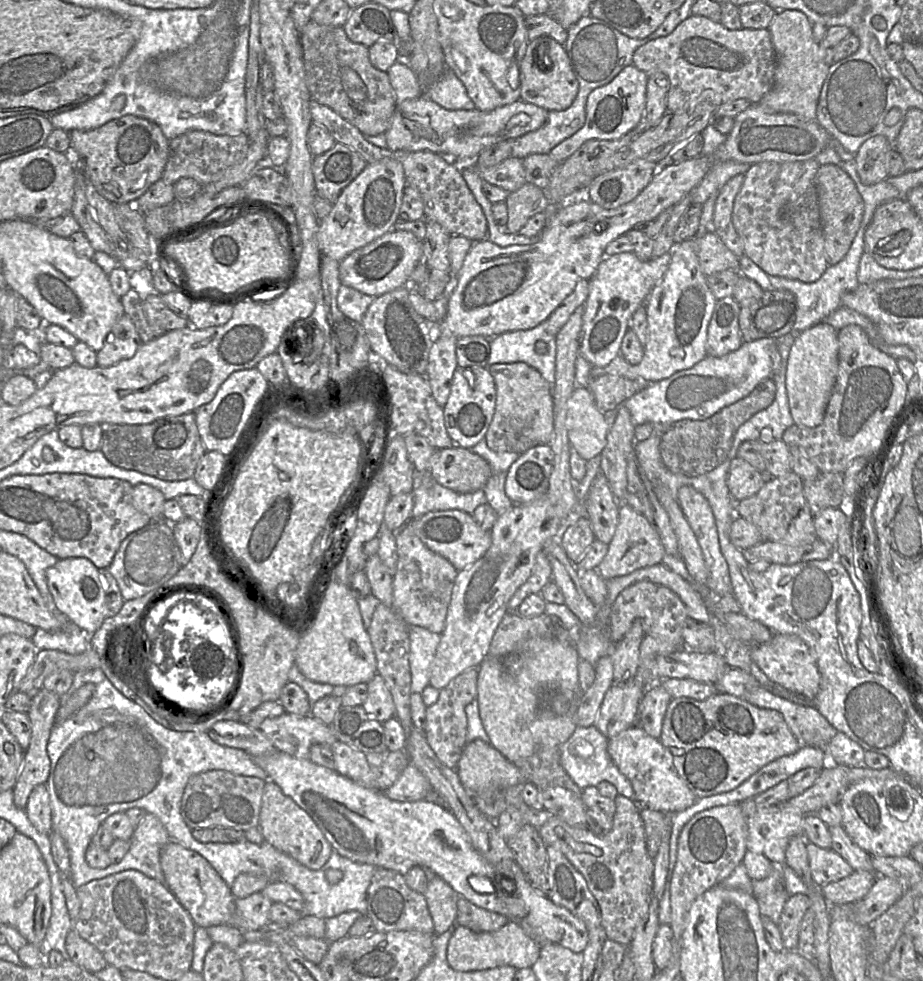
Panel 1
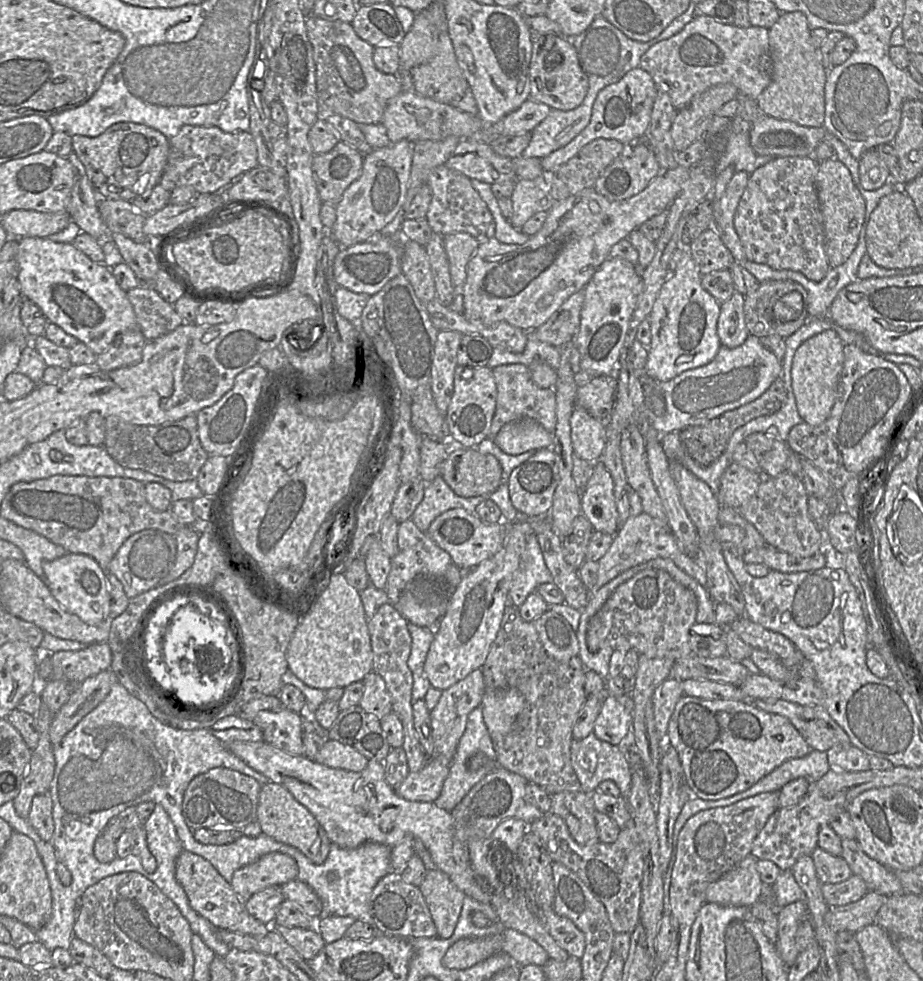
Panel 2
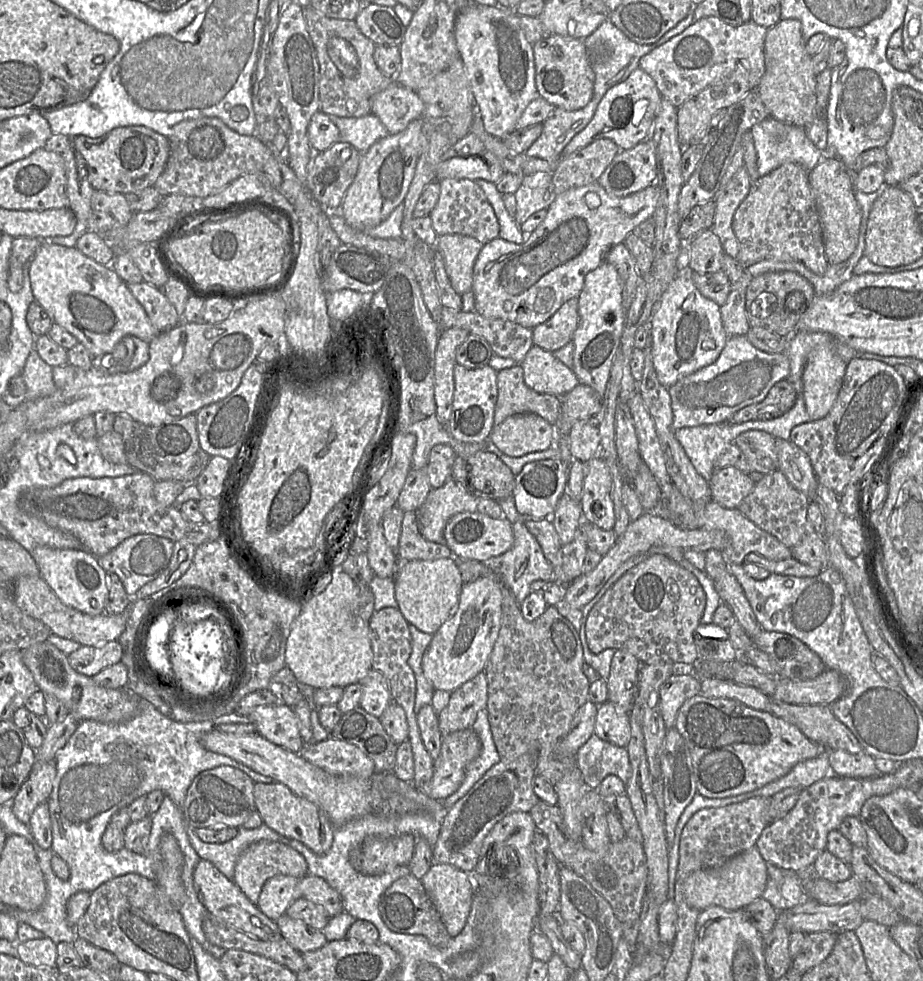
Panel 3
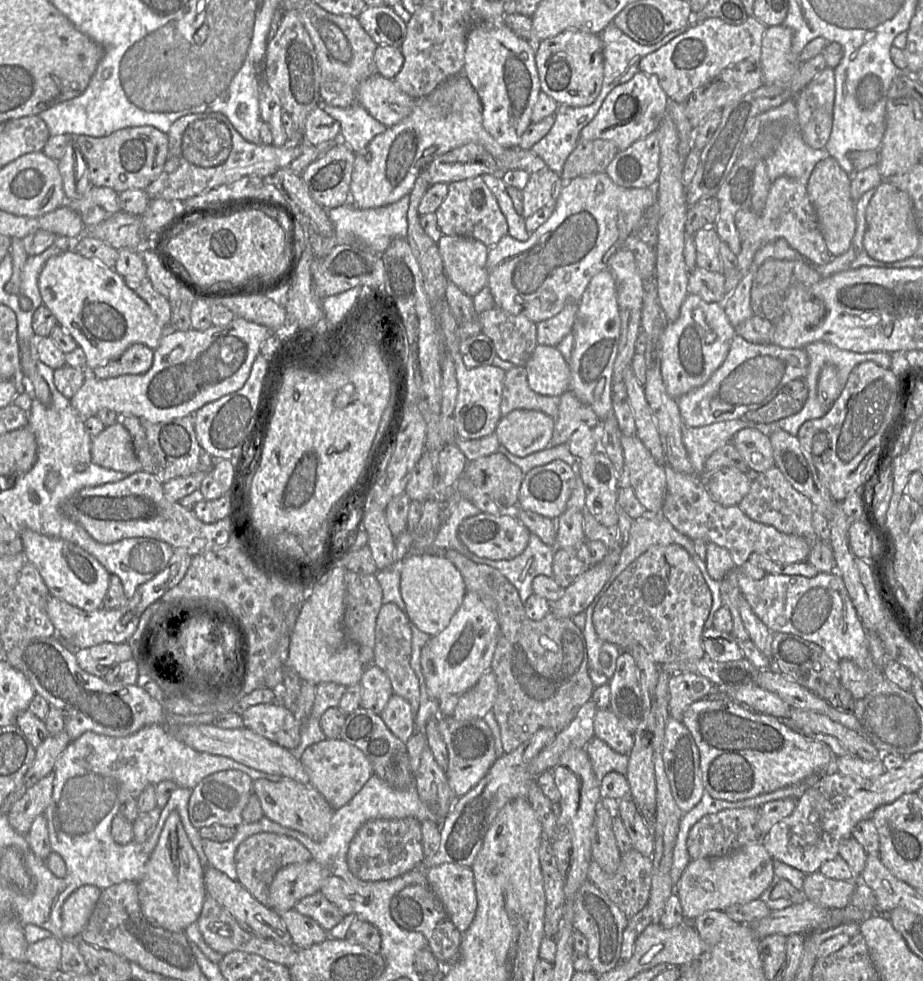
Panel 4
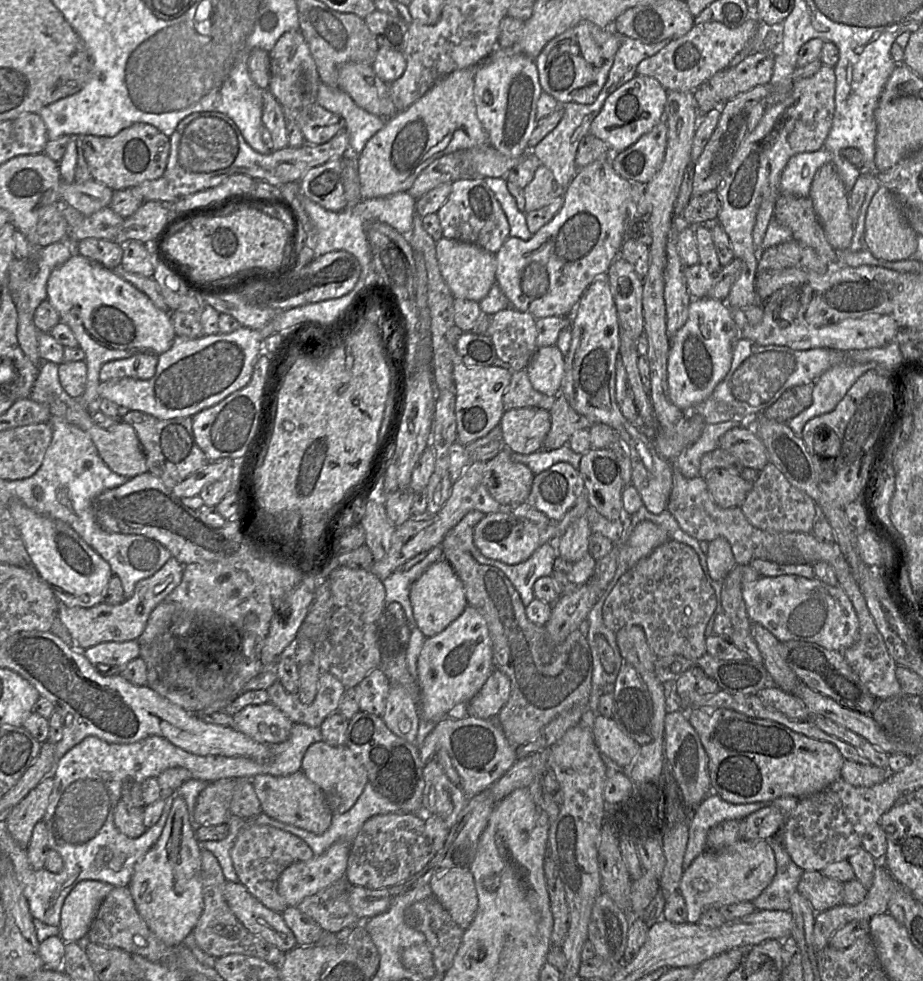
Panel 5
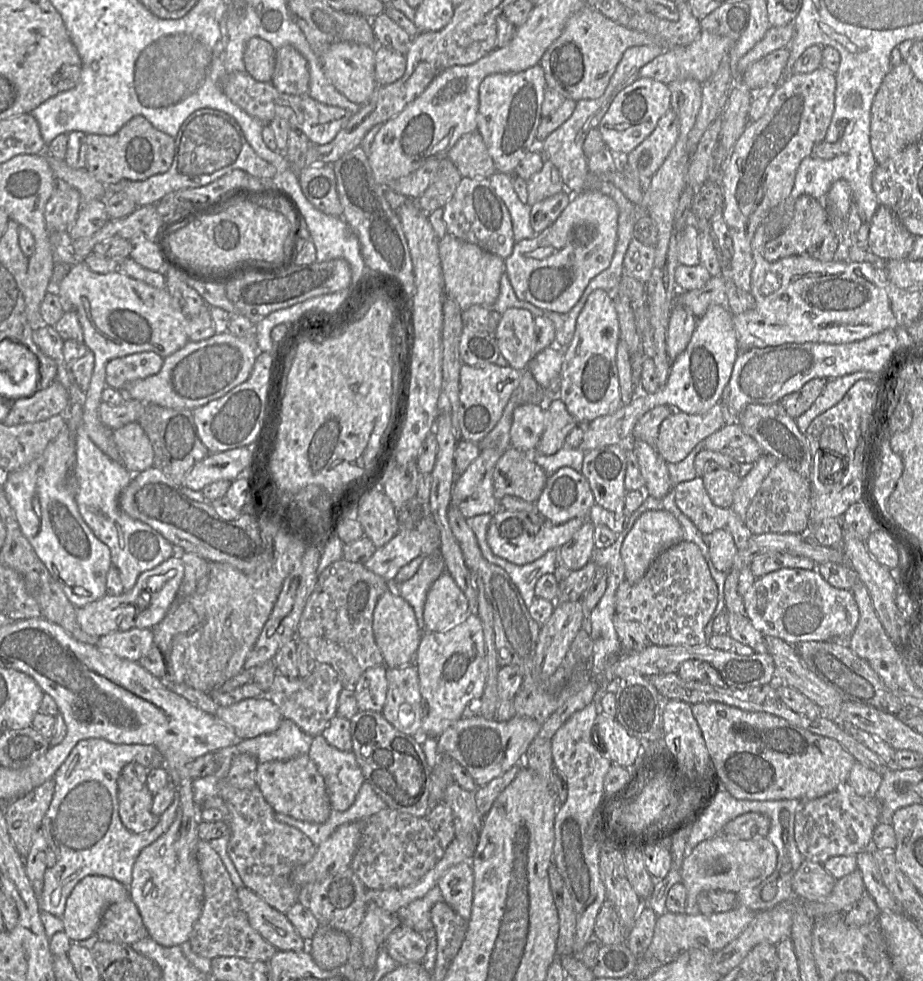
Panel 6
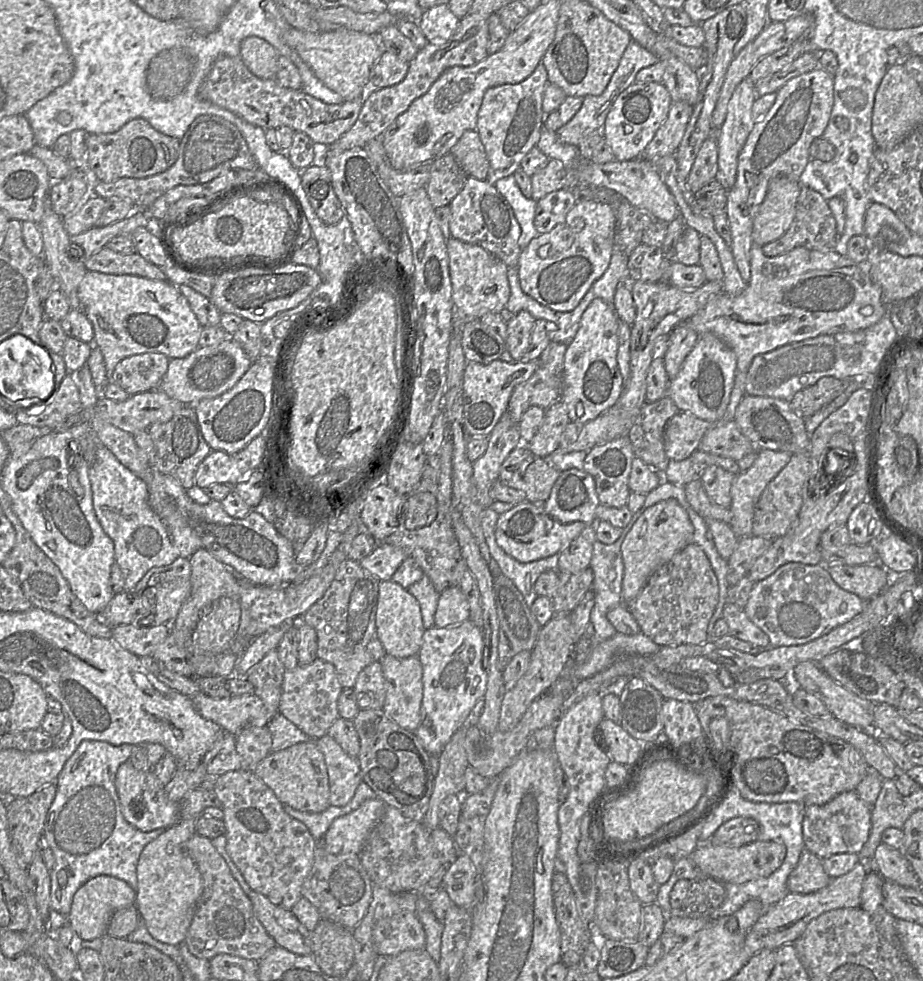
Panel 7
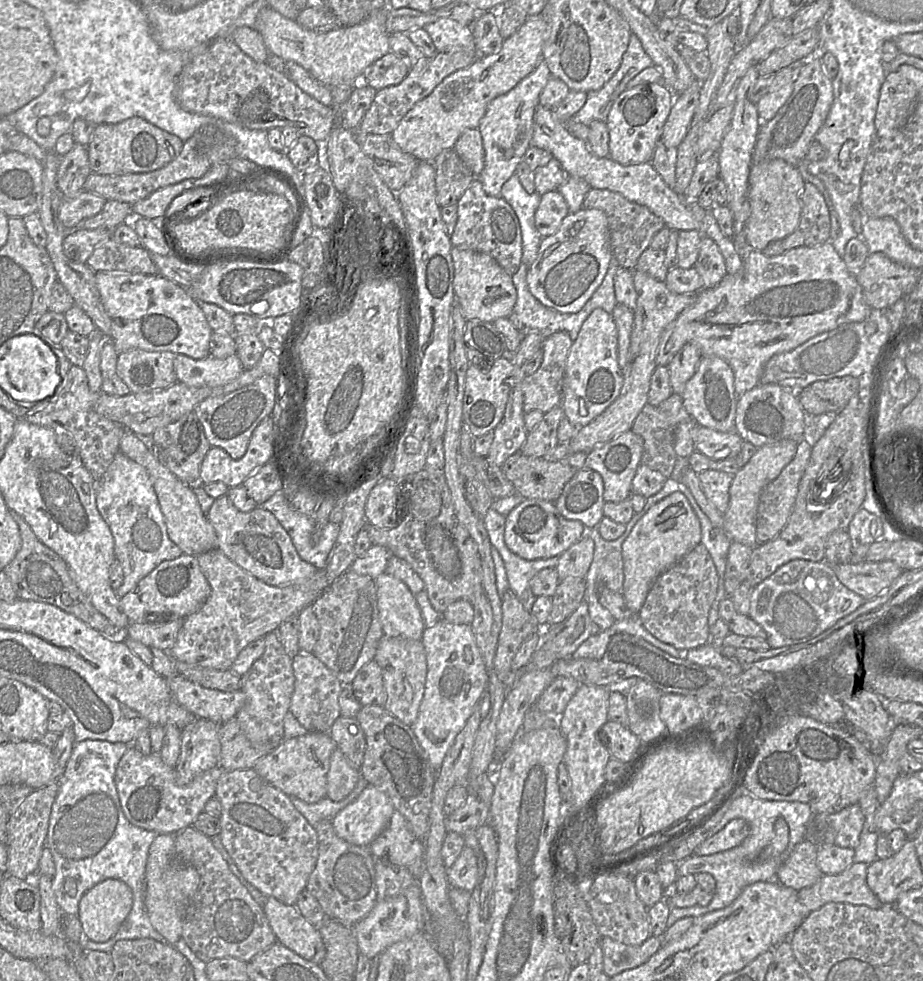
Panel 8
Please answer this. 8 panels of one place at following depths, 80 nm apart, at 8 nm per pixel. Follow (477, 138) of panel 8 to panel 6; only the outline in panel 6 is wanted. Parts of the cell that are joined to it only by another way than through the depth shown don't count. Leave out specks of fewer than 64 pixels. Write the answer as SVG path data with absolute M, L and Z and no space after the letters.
M478 130L463 135L450 150L447 157L464 178L486 179L497 172Z

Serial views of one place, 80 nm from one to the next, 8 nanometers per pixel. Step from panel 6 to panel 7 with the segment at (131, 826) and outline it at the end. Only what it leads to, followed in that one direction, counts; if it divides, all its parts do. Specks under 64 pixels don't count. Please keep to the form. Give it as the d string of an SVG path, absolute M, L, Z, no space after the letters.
M128 759L118 768L115 785L122 815L129 824L140 831L149 832L160 828L167 829L181 820L179 803L168 799L165 793L165 785L158 780L152 769L139 771Z

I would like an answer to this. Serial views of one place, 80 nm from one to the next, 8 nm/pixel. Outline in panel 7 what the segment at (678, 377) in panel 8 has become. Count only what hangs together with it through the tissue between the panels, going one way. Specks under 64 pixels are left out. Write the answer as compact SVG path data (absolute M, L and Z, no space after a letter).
M688 323L676 326L668 335L668 347L663 361L670 380L676 377L687 355L694 348L699 336Z

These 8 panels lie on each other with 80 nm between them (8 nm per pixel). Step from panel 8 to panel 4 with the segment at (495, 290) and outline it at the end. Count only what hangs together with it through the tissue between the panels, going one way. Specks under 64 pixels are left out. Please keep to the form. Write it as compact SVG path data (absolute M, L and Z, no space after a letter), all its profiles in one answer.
M442 235L437 242L449 281L471 297L487 286L486 270L489 247L479 240Z

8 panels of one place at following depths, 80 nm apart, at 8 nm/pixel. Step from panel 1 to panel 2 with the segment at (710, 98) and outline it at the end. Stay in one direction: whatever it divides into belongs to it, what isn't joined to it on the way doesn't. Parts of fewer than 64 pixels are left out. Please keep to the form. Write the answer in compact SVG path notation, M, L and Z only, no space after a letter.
M697 16L679 33L650 47L641 56L639 67L650 74L657 89L669 94L676 109L708 88L725 83L735 85L740 96L757 99L772 80L768 34L765 27L741 28L719 23L710 16Z

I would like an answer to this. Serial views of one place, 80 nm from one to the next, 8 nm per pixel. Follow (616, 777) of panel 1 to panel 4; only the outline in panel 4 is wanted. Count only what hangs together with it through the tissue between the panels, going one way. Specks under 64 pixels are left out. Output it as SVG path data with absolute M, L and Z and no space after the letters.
M596 736L584 748L591 762L592 770L599 782L611 772L626 775L629 763L628 755L615 752Z

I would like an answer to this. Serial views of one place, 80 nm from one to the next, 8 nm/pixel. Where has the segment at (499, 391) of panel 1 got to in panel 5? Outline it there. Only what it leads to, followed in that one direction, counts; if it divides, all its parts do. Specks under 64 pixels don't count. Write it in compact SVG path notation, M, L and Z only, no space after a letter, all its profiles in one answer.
M527 370L513 371L503 395L504 413L514 408L536 407L550 411L557 396L534 389Z

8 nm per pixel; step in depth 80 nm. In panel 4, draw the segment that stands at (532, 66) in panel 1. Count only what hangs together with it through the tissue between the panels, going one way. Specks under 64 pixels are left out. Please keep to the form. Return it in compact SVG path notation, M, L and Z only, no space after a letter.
M570 29L535 45L541 91L559 105L584 107L599 95L604 76L603 46L599 34Z

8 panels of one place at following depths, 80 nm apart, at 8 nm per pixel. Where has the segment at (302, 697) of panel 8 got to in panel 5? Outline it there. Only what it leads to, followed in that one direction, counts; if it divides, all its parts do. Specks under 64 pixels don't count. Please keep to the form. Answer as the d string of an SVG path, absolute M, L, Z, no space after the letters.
M328 672L319 676L318 691L310 705L301 703L298 693L289 693L278 680L267 689L269 702L280 709L294 724L320 728L327 716L338 711L346 688Z

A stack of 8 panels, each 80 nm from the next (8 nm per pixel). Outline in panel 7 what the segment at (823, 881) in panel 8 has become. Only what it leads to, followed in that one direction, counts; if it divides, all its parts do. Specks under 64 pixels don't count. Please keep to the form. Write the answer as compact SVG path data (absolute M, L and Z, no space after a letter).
M861 863L843 876L832 878L823 889L810 894L789 892L779 902L769 907L749 929L745 937L745 950L749 956L762 949L776 950L786 943L794 943L804 932L808 923L819 915L840 908L857 908L860 905L862 885L867 873Z

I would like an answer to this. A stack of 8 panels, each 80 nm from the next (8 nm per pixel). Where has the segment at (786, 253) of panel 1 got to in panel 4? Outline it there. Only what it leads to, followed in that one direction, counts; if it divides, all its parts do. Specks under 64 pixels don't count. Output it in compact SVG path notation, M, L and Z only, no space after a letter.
M781 176L771 182L765 207L761 214L751 209L743 209L735 214L741 250L737 255L737 265L725 275L725 292L730 295L743 276L749 271L757 251L765 244L783 238L814 267L826 265L832 260L819 227L818 217L810 201L807 185L794 178Z

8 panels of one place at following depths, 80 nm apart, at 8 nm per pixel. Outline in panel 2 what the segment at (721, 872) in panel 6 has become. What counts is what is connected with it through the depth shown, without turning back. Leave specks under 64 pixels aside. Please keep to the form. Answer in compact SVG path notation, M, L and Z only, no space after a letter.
M748 855L735 868L711 883L706 891L706 902L723 906L750 907L761 899L764 883L757 871L758 859Z

